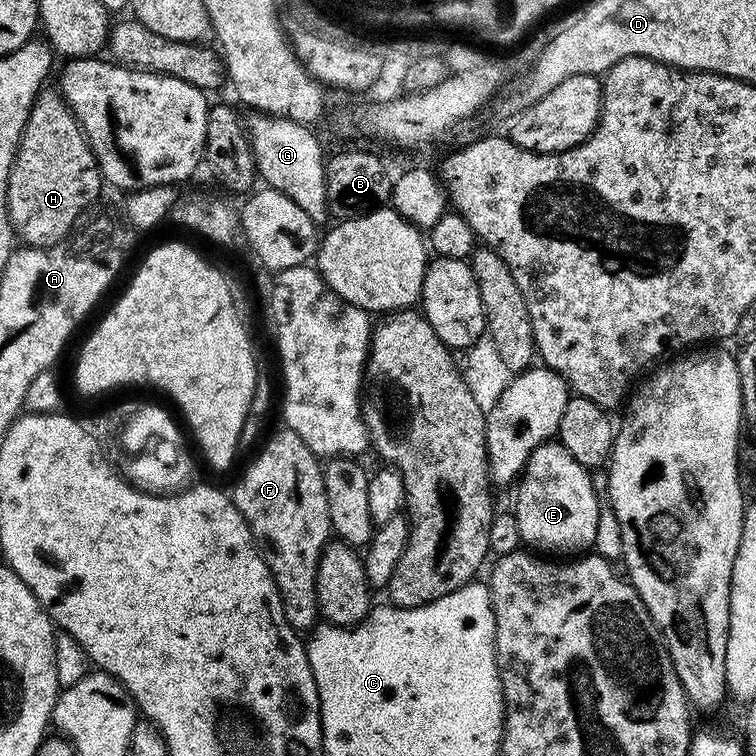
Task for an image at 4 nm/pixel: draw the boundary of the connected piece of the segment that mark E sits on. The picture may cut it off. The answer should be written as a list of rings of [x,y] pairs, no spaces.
[[[559,442],[542,444],[530,454],[519,488],[514,511],[521,541],[529,549],[544,554],[580,554],[595,545],[600,506],[589,469],[574,462]]]

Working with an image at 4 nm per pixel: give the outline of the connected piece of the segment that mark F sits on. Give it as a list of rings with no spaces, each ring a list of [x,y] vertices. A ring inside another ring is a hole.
[[[286,426],[268,440],[268,445],[256,456],[256,461],[244,472],[240,480],[241,488],[231,489],[233,504],[239,507],[245,522],[252,530],[260,555],[268,562],[274,582],[280,591],[282,606],[290,626],[297,630],[311,629],[318,620],[316,607],[316,571],[318,558],[325,544],[329,543],[332,523],[330,510],[326,506],[326,490],[321,461],[309,450],[306,442],[298,438]]]

